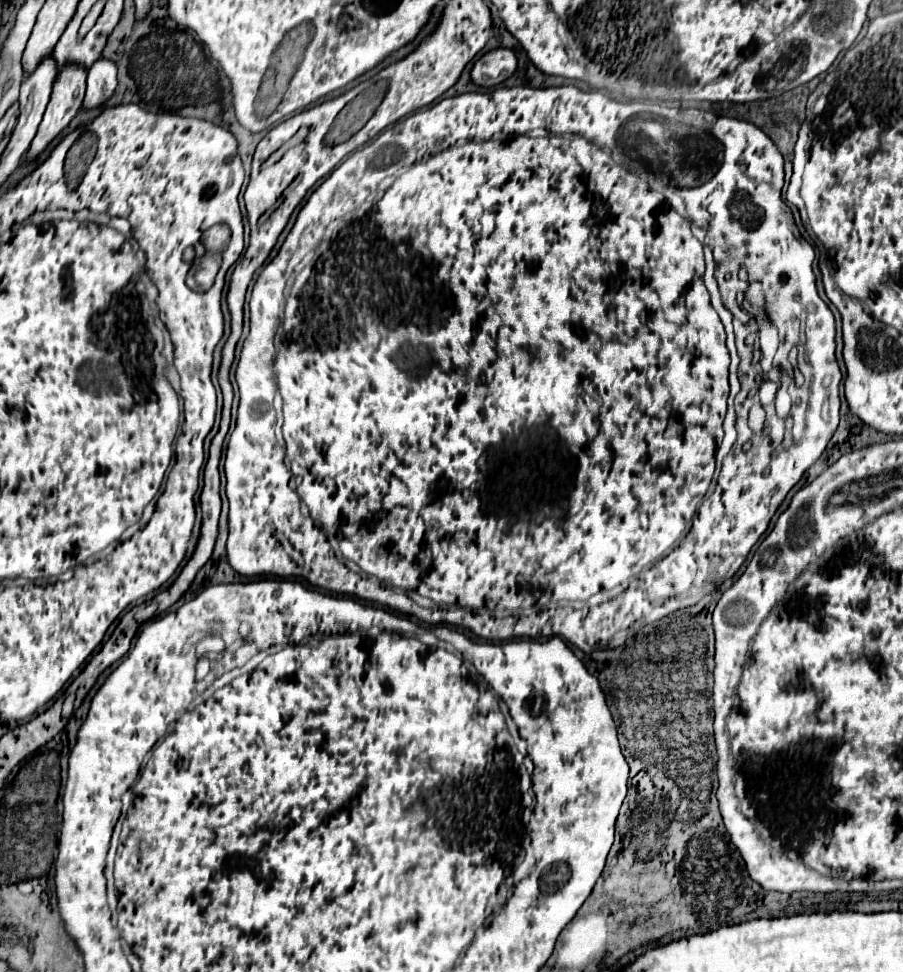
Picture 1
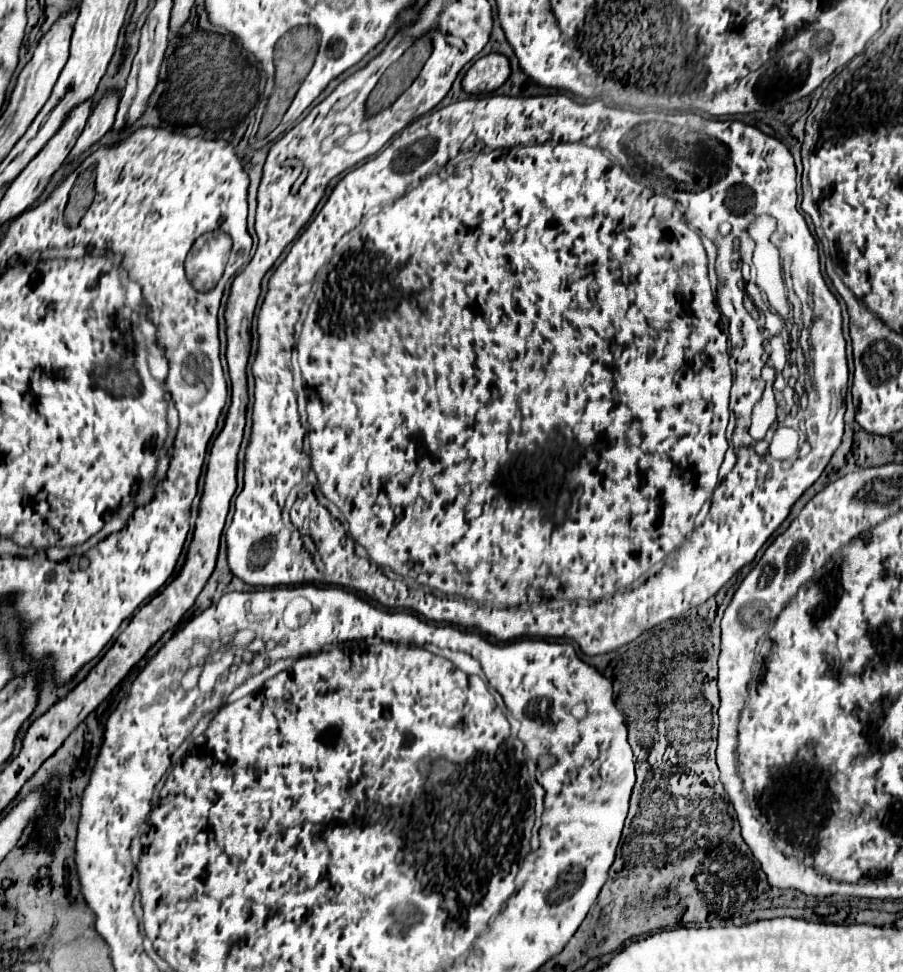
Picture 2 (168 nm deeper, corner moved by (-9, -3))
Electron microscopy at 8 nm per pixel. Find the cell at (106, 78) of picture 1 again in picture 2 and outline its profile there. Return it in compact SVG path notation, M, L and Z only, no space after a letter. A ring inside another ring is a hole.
M107 92L97 102L97 106L93 108L93 112L87 120L87 126L83 128L77 144L71 150L71 156L67 158L67 164L81 158L81 154L85 154L91 146L95 146L109 132L109 128L113 126L115 114L117 114L117 104L119 104L119 94L117 92Z

